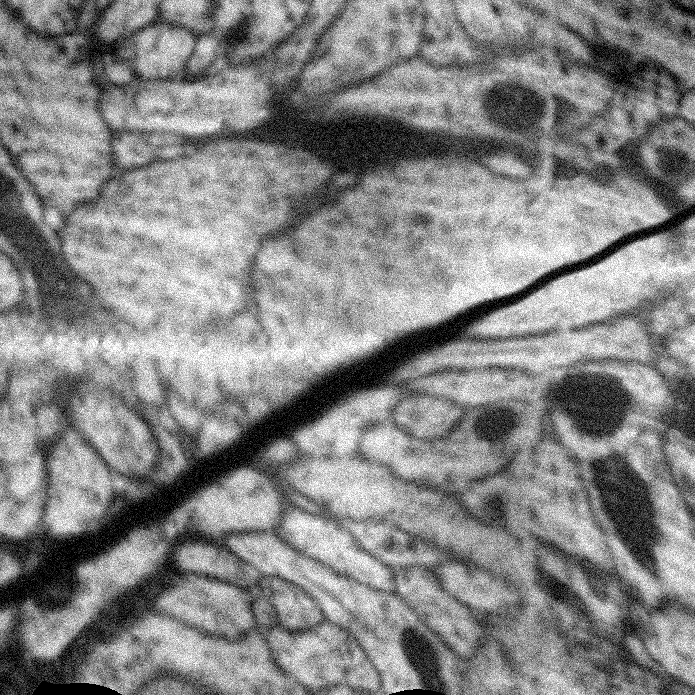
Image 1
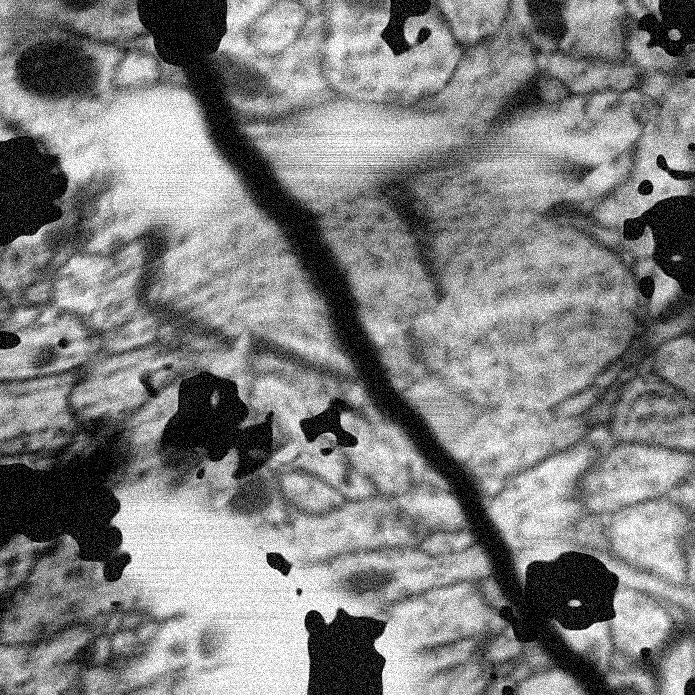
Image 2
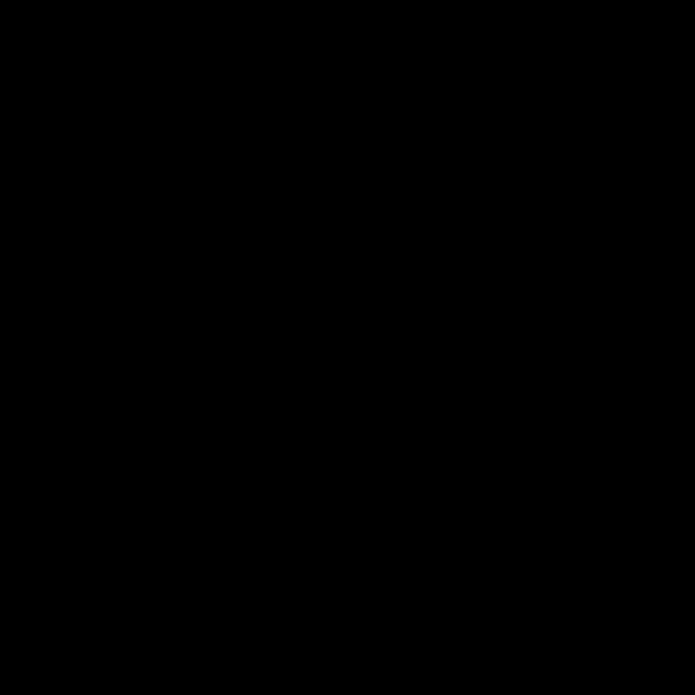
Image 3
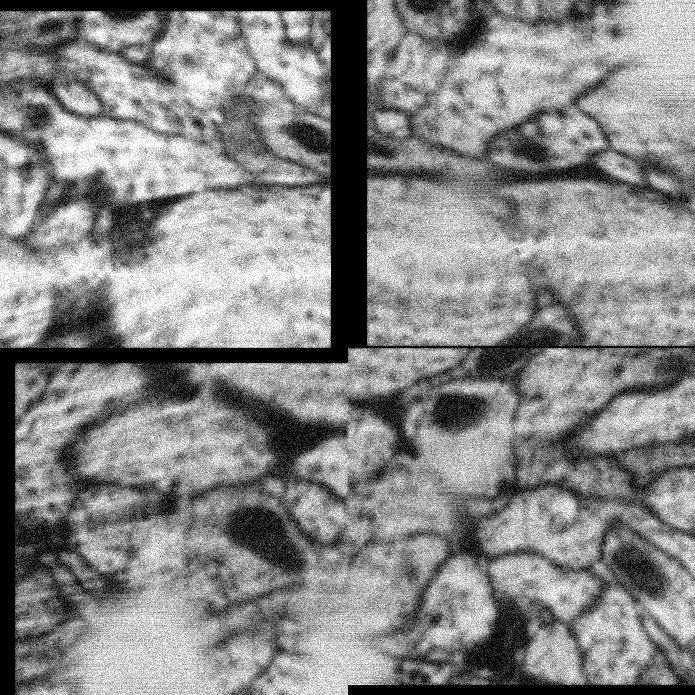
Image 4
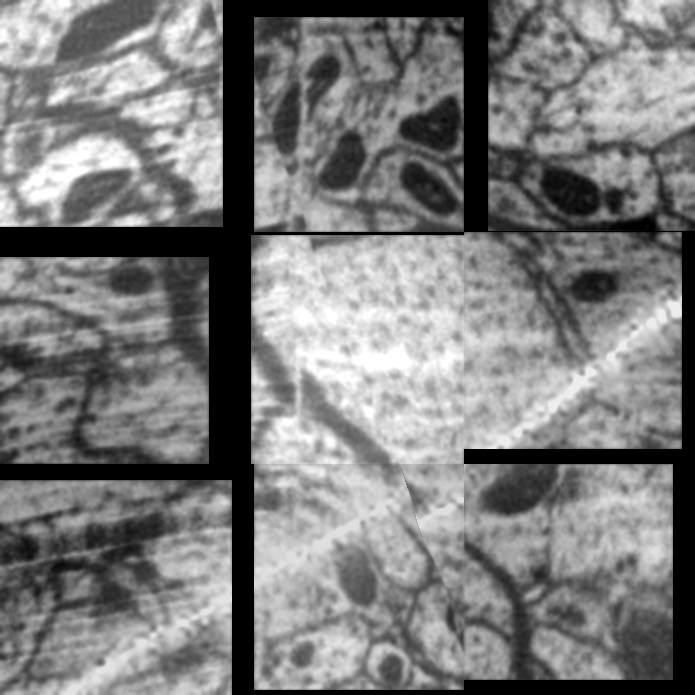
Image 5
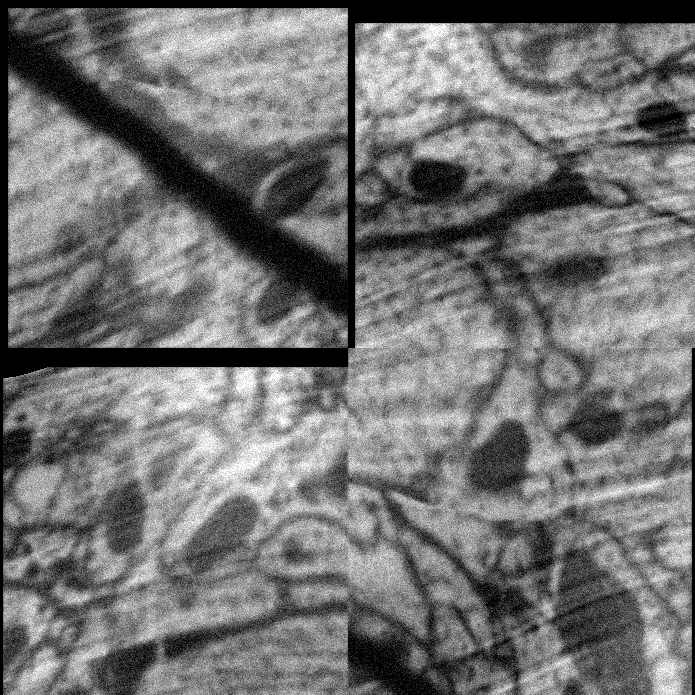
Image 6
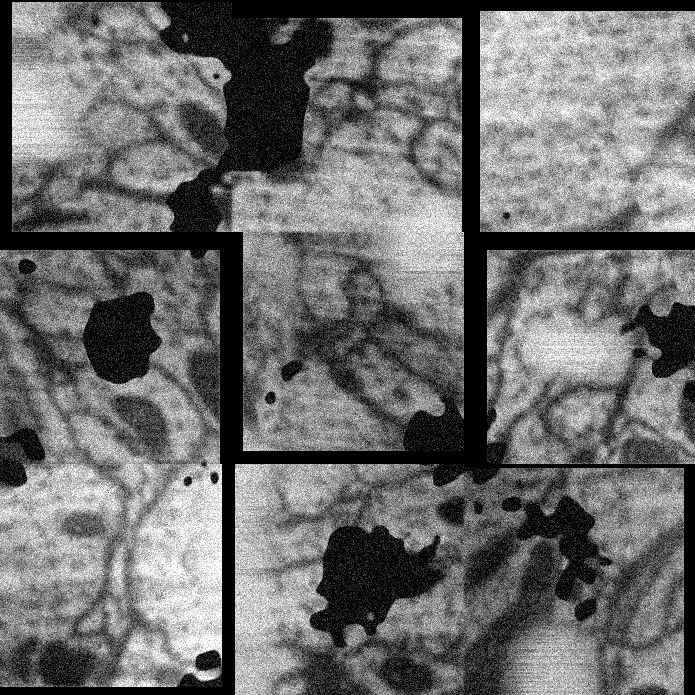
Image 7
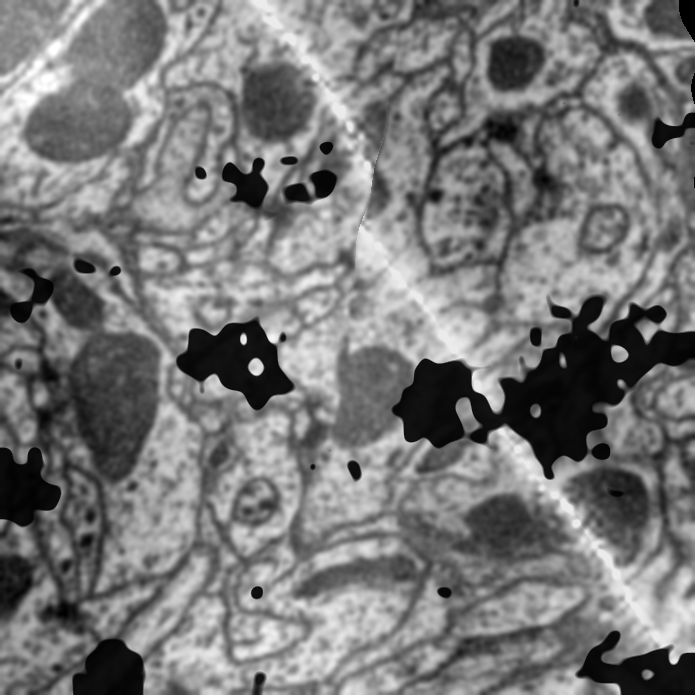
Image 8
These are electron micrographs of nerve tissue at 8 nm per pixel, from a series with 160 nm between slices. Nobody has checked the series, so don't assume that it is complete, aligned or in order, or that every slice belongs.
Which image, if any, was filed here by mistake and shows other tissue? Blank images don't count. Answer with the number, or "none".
8

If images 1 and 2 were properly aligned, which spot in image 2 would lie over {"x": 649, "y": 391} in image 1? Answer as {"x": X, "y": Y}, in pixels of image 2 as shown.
{"x": 126, "y": 437}

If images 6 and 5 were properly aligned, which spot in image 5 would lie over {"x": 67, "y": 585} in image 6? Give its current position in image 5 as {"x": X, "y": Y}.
{"x": 186, "y": 133}

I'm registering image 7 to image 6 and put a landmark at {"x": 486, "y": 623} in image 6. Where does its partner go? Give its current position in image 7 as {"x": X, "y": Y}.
{"x": 646, "y": 616}

